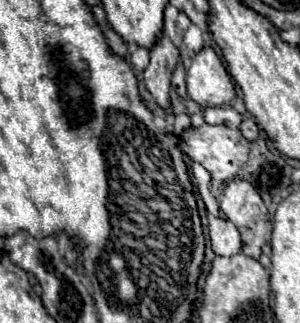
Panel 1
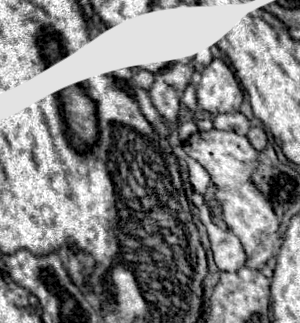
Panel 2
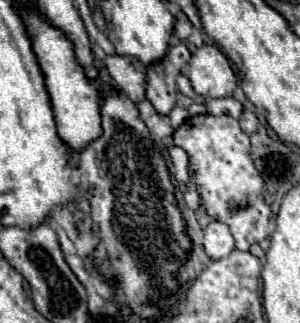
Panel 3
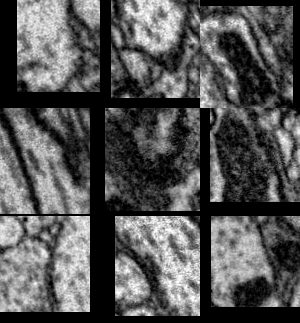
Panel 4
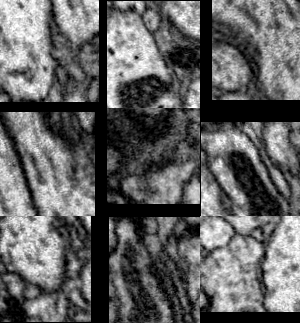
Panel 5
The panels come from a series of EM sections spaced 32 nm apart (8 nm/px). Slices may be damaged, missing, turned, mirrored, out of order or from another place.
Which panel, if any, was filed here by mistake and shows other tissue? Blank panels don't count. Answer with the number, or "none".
none

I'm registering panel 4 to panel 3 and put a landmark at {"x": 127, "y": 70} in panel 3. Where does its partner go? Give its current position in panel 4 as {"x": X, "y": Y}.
{"x": 137, "y": 60}

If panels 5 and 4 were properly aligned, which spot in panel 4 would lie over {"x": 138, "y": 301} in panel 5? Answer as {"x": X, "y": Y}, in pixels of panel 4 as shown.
{"x": 237, "y": 178}

